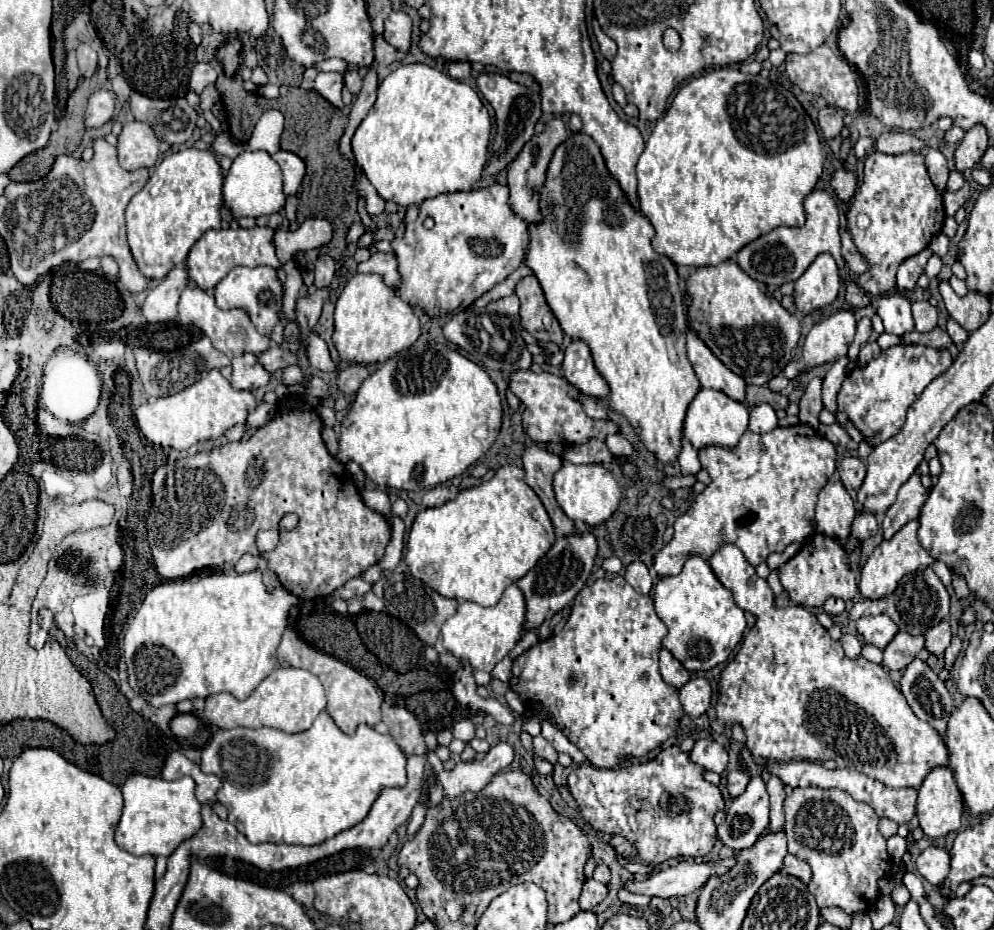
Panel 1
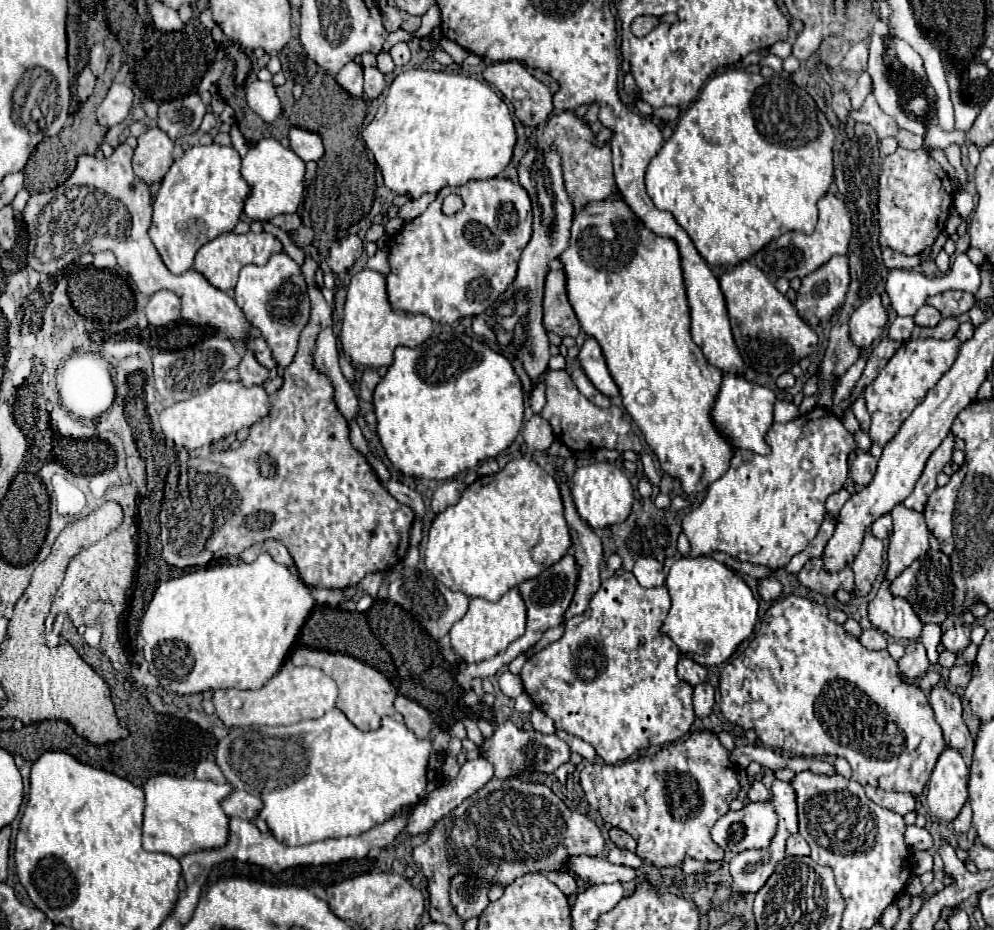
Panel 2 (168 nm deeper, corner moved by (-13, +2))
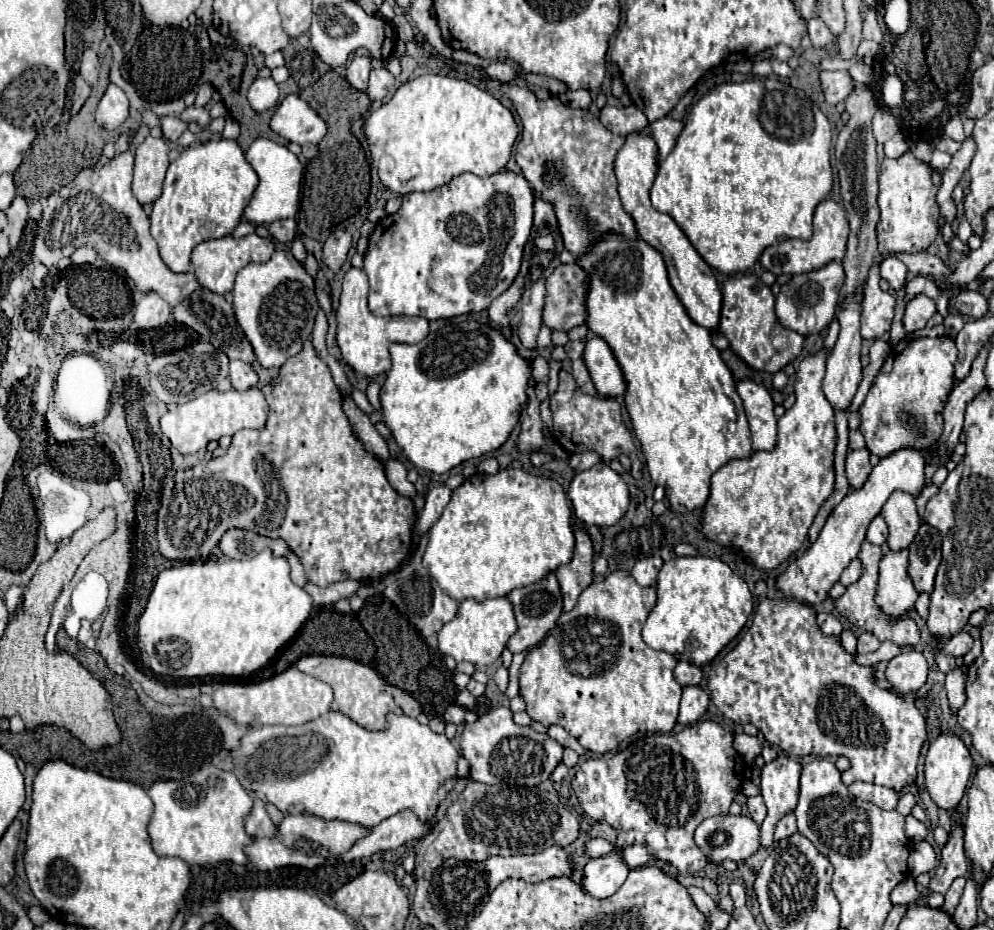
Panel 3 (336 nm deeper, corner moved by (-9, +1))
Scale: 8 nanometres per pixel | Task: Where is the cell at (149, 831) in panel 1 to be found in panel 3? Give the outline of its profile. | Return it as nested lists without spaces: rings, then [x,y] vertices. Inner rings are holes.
[[[204,765],[204,771],[196,771],[190,777],[190,783],[156,781],[148,789],[148,795],[154,801],[154,817],[148,833],[158,855],[178,857],[188,865],[198,867],[210,867],[224,861],[234,865],[248,863],[244,847],[252,843],[252,837],[244,831],[244,817],[252,809],[252,797],[234,773]]]

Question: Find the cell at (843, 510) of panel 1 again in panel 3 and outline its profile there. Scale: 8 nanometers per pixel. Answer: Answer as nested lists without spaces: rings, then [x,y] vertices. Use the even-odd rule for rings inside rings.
[[[864,541],[862,551],[860,551],[860,561],[864,563],[864,575],[862,575],[856,583],[852,583],[852,585],[846,587],[846,593],[834,601],[834,607],[836,607],[836,611],[838,611],[840,615],[844,615],[850,623],[854,623],[854,625],[858,625],[858,627],[862,627],[862,629],[874,633],[874,635],[878,637],[878,641],[890,641],[890,643],[894,643],[894,645],[898,645],[898,647],[908,649],[908,647],[912,647],[912,645],[916,645],[916,643],[920,641],[920,631],[918,631],[916,621],[914,621],[908,613],[904,613],[904,615],[900,615],[900,617],[890,617],[890,615],[886,615],[886,613],[876,605],[878,563],[880,563],[880,559],[882,559],[880,547],[878,547],[878,545],[872,545],[872,543],[868,543],[868,541]]]

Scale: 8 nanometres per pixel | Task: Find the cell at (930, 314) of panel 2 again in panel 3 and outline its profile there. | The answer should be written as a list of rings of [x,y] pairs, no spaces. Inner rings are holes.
[[[916,295],[906,305],[906,311],[904,311],[904,317],[902,317],[904,331],[912,333],[912,331],[918,331],[918,329],[924,329],[926,321],[934,313],[936,313],[936,303],[930,297],[926,297],[926,295]]]

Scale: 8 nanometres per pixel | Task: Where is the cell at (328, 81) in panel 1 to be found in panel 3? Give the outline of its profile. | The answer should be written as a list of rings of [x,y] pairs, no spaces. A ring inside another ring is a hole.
[[[354,57],[352,63],[350,63],[350,67],[346,69],[346,79],[348,79],[350,85],[354,85],[356,89],[366,91],[370,71],[372,71],[370,57]]]

